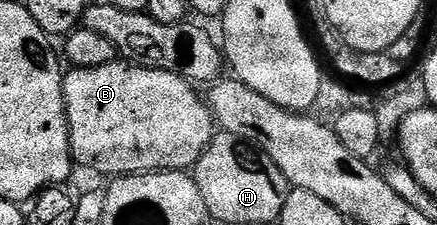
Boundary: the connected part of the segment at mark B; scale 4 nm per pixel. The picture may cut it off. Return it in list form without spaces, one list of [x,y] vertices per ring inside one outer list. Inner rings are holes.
[[[118,61],[99,65],[99,69],[79,69],[78,67],[66,70],[61,84],[65,94],[65,116],[69,122],[69,152],[73,154],[73,162],[78,168],[86,167],[89,171],[98,171],[108,177],[123,175],[139,175],[154,171],[183,171],[188,172],[197,166],[199,157],[209,147],[215,134],[215,120],[209,111],[209,104],[204,98],[197,96],[198,88],[190,80],[170,71],[155,71],[152,67],[139,67],[128,61]]]

